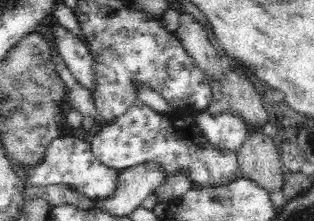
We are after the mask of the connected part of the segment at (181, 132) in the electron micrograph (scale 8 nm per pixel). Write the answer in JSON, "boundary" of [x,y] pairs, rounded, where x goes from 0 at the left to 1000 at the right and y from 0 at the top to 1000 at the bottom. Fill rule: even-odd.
{"boundary":[[[439,466],[389,507],[376,534],[350,543],[344,570],[325,570],[306,615],[283,611],[280,624],[306,719],[379,774],[490,733],[506,742],[529,796],[583,778],[643,846],[723,828],[761,787],[755,688],[669,647],[621,548],[541,534],[525,511]]]}

